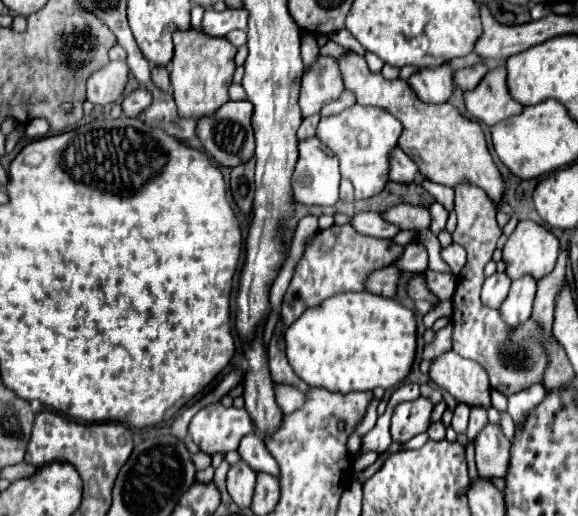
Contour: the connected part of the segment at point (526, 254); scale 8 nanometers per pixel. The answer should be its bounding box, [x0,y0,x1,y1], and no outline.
[502,221,560,281]

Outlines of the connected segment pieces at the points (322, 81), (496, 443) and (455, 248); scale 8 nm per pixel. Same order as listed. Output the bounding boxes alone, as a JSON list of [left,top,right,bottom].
[[298,57,344,117],[474,423,510,479],[442,243,466,275]]

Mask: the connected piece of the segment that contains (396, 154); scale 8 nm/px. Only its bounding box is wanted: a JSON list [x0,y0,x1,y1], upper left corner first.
[390,149,416,183]

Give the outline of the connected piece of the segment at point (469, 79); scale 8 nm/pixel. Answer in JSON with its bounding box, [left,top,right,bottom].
[454,63,488,91]

